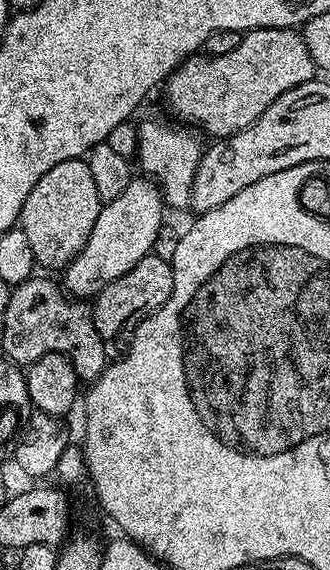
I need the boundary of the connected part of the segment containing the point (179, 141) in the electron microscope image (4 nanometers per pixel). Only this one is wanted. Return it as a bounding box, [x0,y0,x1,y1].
[136,118,204,207]

